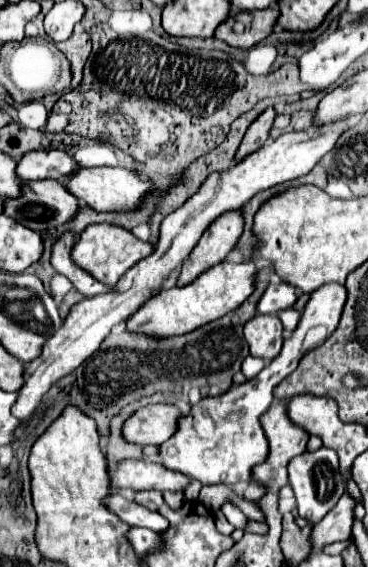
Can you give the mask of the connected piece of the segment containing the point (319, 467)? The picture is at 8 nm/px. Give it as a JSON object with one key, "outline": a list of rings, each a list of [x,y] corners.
{"outline":[[[321,447],[315,453],[305,451],[301,457],[295,457],[289,463],[289,483],[293,487],[295,499],[297,499],[297,511],[299,517],[305,517],[309,525],[317,525],[339,501],[339,497],[345,491],[345,481],[339,473],[339,463],[335,459],[335,451]]]}

